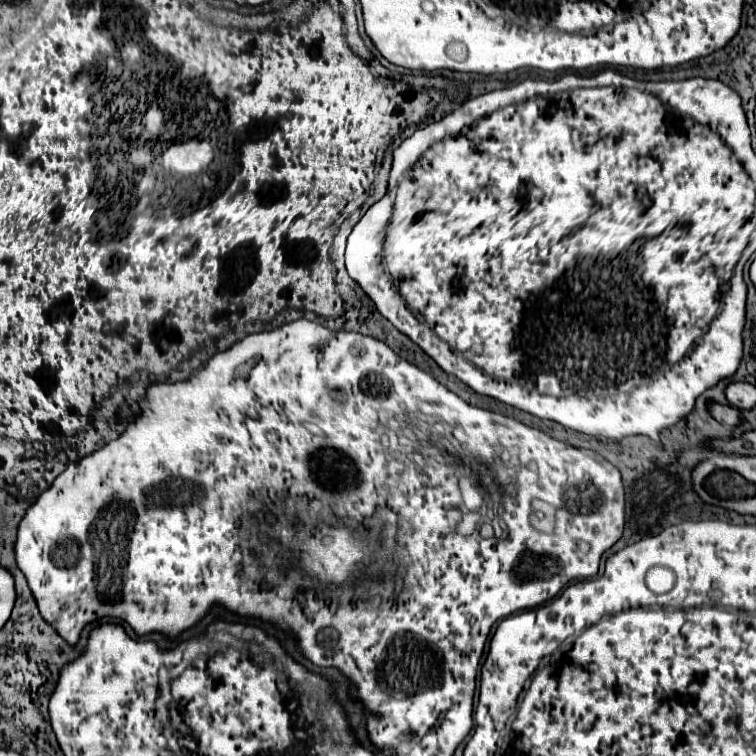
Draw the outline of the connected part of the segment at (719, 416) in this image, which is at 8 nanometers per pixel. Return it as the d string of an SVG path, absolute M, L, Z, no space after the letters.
M708 404L708 412L712 418L716 418L724 426L736 426L740 412L732 406L722 406L722 404Z

